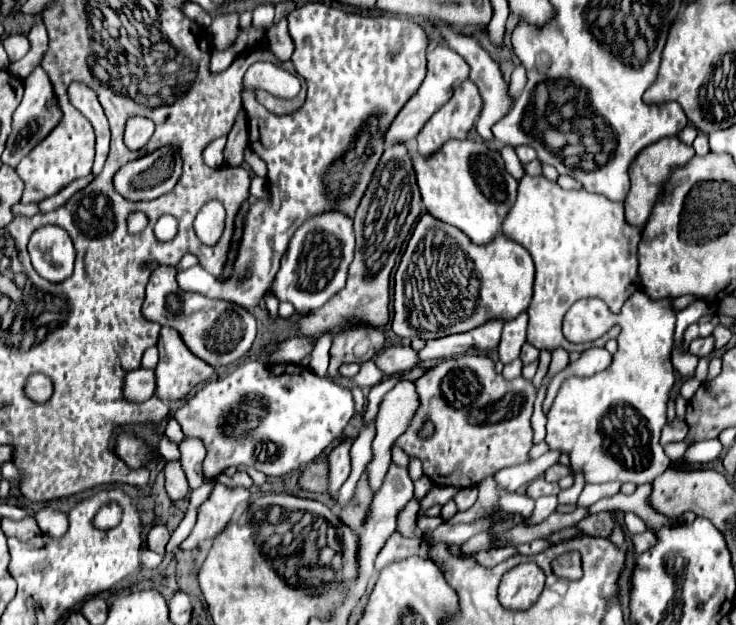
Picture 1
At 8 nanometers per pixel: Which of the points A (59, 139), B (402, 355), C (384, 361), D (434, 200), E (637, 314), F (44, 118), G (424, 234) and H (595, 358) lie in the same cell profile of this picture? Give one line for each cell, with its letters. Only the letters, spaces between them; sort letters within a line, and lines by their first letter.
A
B C
D
E
F
G
H

